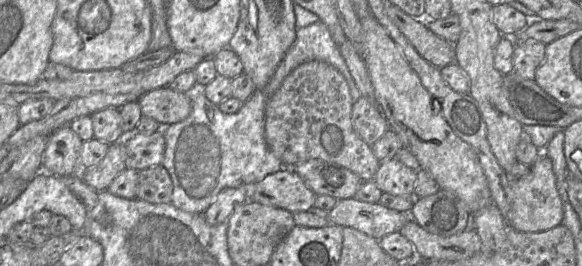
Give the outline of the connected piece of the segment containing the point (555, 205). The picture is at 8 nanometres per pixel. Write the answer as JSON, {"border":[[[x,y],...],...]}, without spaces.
{"border":[[[539,151],[539,156],[530,166],[529,173],[519,179],[509,180],[509,211],[506,224],[520,232],[536,233],[547,231],[562,223],[562,200],[556,187],[556,177],[551,159]]]}

